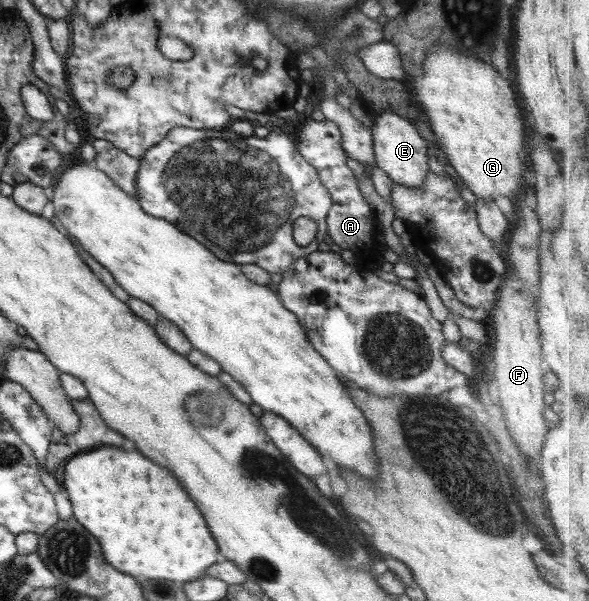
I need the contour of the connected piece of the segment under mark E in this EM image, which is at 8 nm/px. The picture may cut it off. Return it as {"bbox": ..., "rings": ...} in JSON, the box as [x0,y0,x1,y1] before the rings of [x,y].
{"bbox":[369,110,431,187],"rings":[[[379,110],[377,117],[371,120],[369,130],[373,138],[375,165],[380,167],[392,182],[407,187],[419,187],[429,171],[427,157],[431,152],[426,147],[426,141],[418,135],[414,124],[395,115],[391,110]]]}

